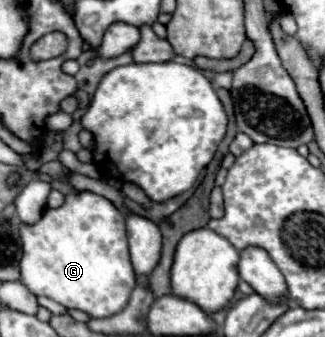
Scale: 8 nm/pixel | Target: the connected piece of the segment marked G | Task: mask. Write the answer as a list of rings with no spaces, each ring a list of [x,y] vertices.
[[[92,192],[68,194],[60,208],[48,208],[34,226],[20,224],[22,250],[20,280],[36,296],[48,296],[66,308],[78,308],[90,318],[122,312],[136,286],[128,256],[126,218],[116,206]]]

